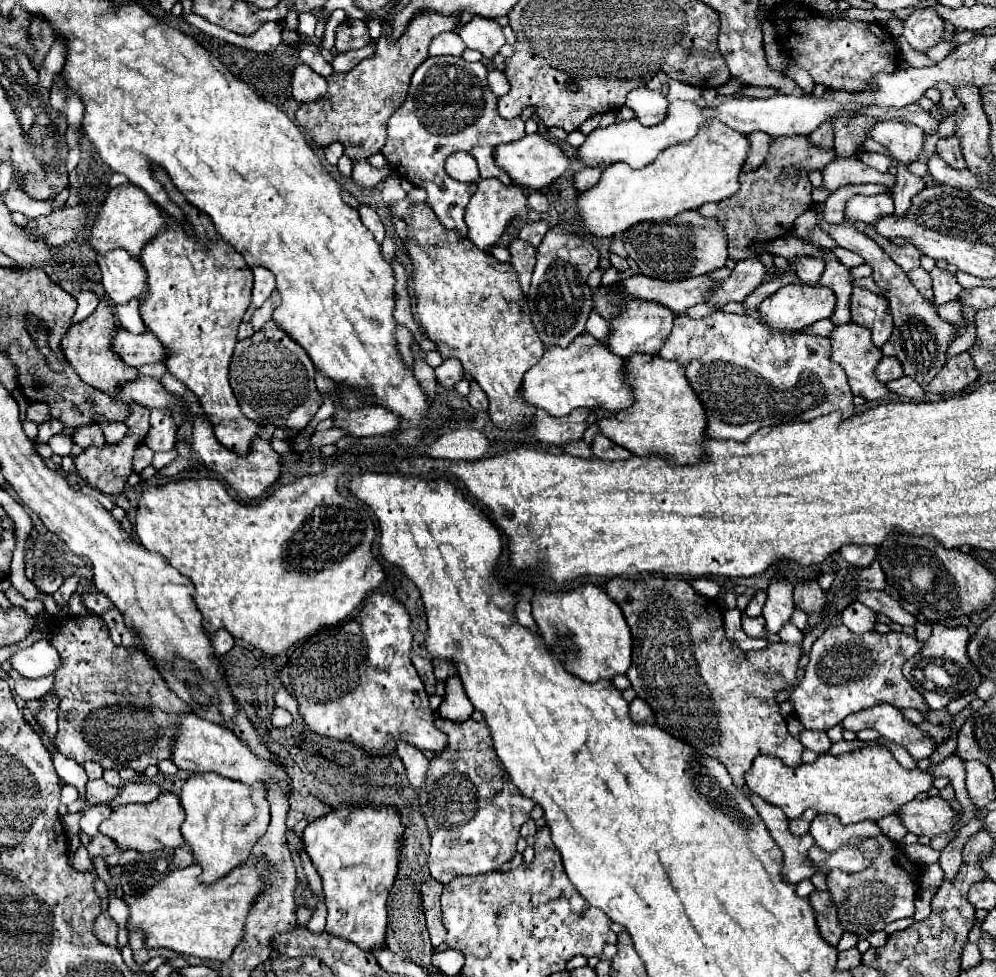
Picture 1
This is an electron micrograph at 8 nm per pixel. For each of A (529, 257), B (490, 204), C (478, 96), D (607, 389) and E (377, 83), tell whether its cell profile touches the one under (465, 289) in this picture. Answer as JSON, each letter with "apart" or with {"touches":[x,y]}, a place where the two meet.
{"A":{"touches":[517,277]},"B":{"touches":[476,245]},"C":{"touches":[441,222]},"D":{"touches":[522,380]},"E":"apart"}

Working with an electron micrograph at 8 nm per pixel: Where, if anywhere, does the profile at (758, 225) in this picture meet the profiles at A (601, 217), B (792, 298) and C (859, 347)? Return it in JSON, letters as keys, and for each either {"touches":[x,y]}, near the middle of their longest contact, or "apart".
{"A":{"touches":[727,197]},"B":"apart","C":"apart"}

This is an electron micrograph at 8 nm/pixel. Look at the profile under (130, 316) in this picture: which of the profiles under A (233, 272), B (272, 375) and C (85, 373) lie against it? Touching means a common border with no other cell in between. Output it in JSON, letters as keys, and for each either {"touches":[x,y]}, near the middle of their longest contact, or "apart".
{"A":{"touches":[141,316]},"B":"apart","C":{"touches":[115,317]}}

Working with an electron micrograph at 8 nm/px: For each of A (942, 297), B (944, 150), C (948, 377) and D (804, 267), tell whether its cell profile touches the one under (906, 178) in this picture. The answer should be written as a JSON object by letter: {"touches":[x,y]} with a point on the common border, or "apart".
{"A":"apart","B":"apart","C":"apart","D":"apart"}

